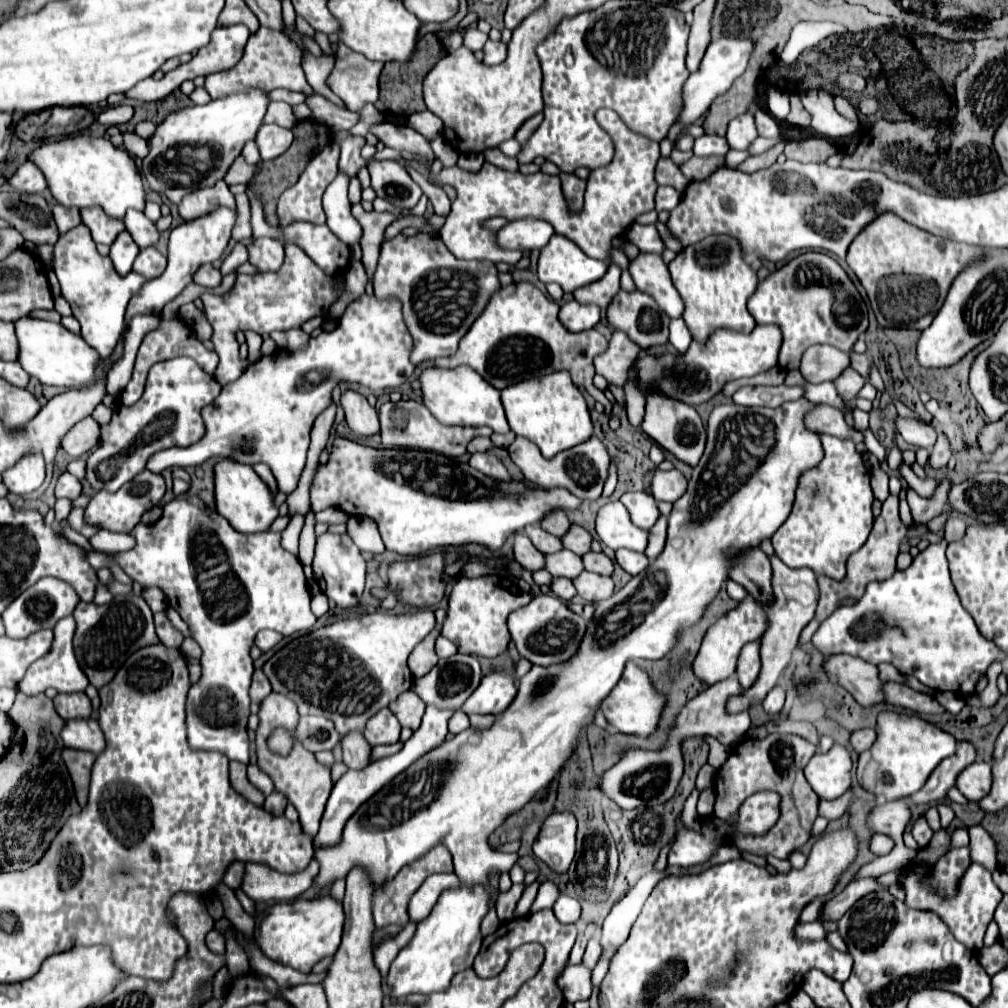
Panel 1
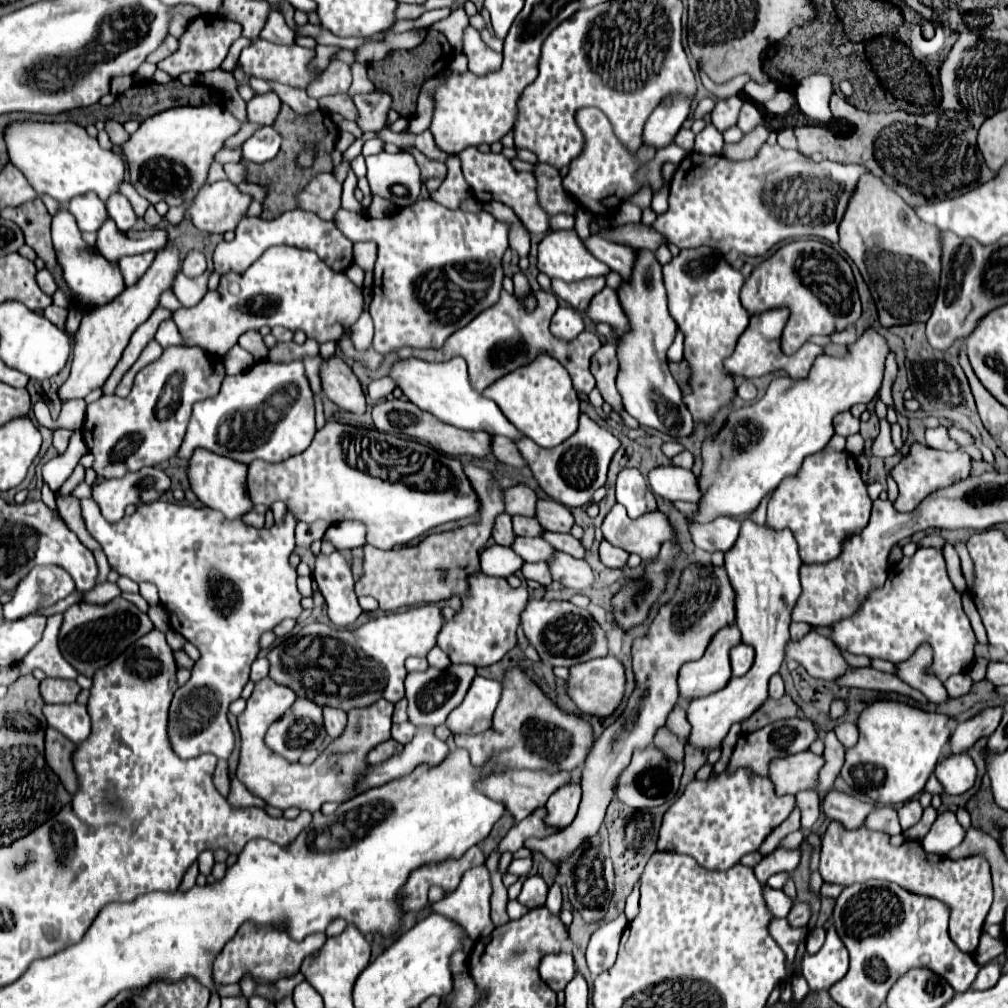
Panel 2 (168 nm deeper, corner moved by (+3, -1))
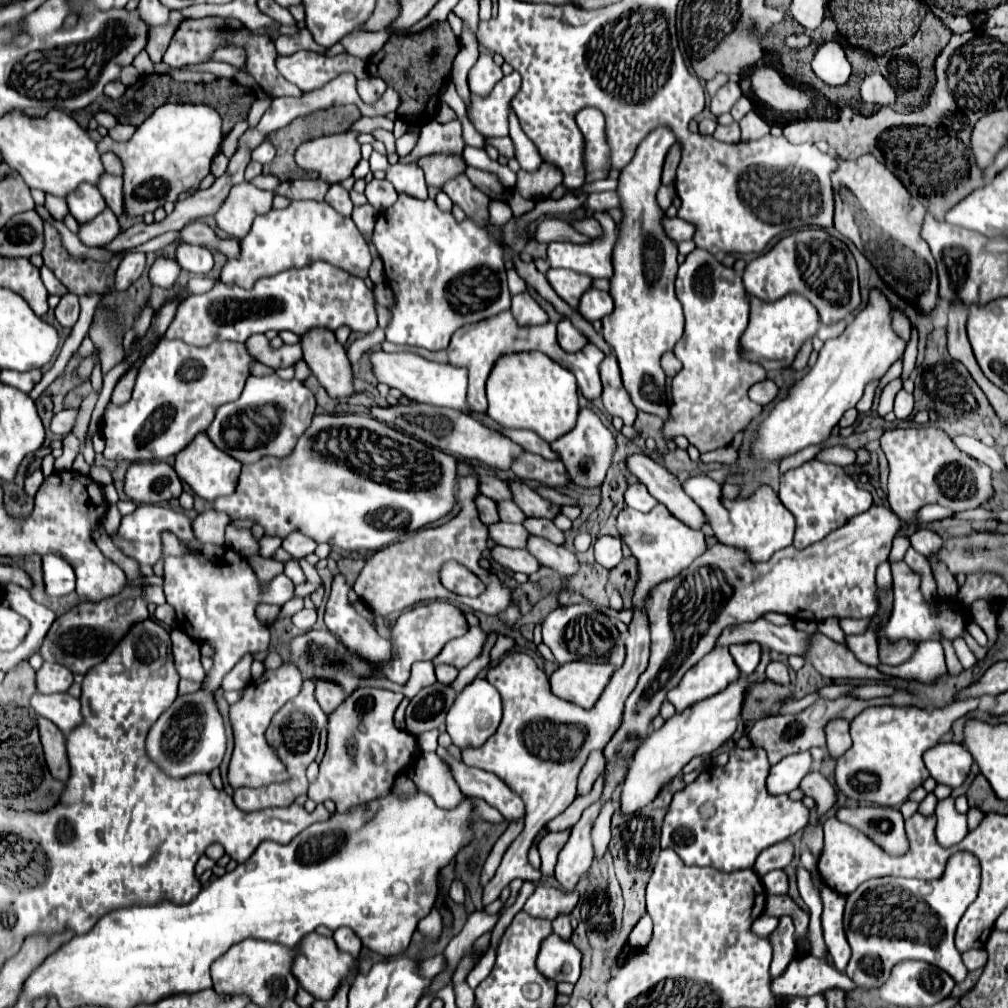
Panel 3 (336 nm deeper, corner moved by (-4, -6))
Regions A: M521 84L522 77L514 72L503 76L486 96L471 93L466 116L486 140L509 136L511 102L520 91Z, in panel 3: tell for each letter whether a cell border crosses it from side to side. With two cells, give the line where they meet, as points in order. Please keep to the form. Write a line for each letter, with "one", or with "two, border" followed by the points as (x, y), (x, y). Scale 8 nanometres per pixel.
A: one

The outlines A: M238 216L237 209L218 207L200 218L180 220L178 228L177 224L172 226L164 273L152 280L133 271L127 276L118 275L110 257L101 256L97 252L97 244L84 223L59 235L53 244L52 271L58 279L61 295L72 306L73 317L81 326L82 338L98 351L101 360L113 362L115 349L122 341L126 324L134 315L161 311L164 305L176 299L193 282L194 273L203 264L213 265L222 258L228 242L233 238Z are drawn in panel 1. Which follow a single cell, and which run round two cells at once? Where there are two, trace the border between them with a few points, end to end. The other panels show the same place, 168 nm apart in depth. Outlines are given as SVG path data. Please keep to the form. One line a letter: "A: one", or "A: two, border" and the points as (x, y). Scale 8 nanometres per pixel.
A: two, border (148, 279), (138, 293), (130, 300), (125, 309), (124, 321), (126, 323)

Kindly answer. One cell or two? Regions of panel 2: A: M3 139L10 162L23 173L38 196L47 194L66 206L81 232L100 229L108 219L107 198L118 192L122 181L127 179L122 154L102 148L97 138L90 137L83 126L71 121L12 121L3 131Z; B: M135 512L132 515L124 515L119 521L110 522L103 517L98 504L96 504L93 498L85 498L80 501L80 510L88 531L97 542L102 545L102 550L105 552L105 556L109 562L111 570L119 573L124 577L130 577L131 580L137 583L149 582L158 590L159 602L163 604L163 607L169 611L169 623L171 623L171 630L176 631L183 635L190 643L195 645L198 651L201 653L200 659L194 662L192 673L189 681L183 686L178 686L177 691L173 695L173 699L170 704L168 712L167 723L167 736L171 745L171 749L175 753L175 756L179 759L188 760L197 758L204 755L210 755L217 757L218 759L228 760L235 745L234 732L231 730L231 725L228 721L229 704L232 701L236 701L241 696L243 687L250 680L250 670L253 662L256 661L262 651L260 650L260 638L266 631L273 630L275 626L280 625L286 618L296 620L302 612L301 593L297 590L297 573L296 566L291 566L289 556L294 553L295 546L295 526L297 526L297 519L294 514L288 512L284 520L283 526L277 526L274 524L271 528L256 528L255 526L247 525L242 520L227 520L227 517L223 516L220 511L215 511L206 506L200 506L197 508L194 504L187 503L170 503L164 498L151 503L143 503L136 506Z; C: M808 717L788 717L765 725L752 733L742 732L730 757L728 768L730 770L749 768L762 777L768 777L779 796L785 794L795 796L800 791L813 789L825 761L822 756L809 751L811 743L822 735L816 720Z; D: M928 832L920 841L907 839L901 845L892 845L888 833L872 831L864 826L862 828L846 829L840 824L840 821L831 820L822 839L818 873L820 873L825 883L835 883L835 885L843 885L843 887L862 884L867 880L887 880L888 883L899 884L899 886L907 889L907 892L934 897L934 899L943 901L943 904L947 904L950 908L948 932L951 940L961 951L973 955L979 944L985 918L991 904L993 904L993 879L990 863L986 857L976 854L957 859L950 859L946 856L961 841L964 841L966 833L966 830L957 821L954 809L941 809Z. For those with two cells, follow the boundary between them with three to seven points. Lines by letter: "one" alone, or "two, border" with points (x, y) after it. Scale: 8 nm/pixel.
A: two, border (104, 202), (92, 191), (88, 191), (81, 195), (76, 195), (66, 206)
B: one
C: two, border (808, 750), (802, 750), (785, 756), (776, 756), (767, 765), (768, 776)
D: two, border (920, 841), (920, 844), (928, 852), (945, 856)

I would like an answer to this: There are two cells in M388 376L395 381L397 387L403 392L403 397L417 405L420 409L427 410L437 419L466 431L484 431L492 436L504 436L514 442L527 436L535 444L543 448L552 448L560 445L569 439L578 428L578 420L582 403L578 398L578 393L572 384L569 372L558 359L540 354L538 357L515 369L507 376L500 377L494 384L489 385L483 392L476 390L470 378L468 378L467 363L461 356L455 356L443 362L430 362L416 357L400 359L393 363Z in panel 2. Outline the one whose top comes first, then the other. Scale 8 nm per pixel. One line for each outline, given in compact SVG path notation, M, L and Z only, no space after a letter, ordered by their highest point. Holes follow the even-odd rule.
M540 354L538 357L500 377L482 392L483 396L496 403L519 432L543 448L552 448L569 439L578 428L582 403L572 384L569 372L558 359Z
M461 356L443 362L430 362L416 357L400 359L393 363L388 376L403 392L403 397L427 410L437 419L466 431L484 431L492 436L504 436L514 442L524 437L503 415L498 405L476 390L468 378L467 363Z

